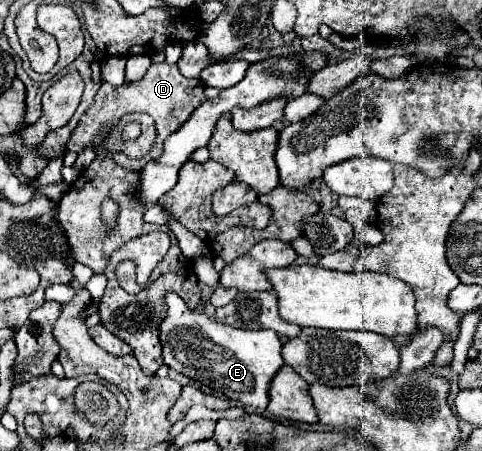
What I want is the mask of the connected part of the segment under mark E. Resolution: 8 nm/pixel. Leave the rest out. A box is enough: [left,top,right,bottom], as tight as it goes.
[160,291,284,409]

